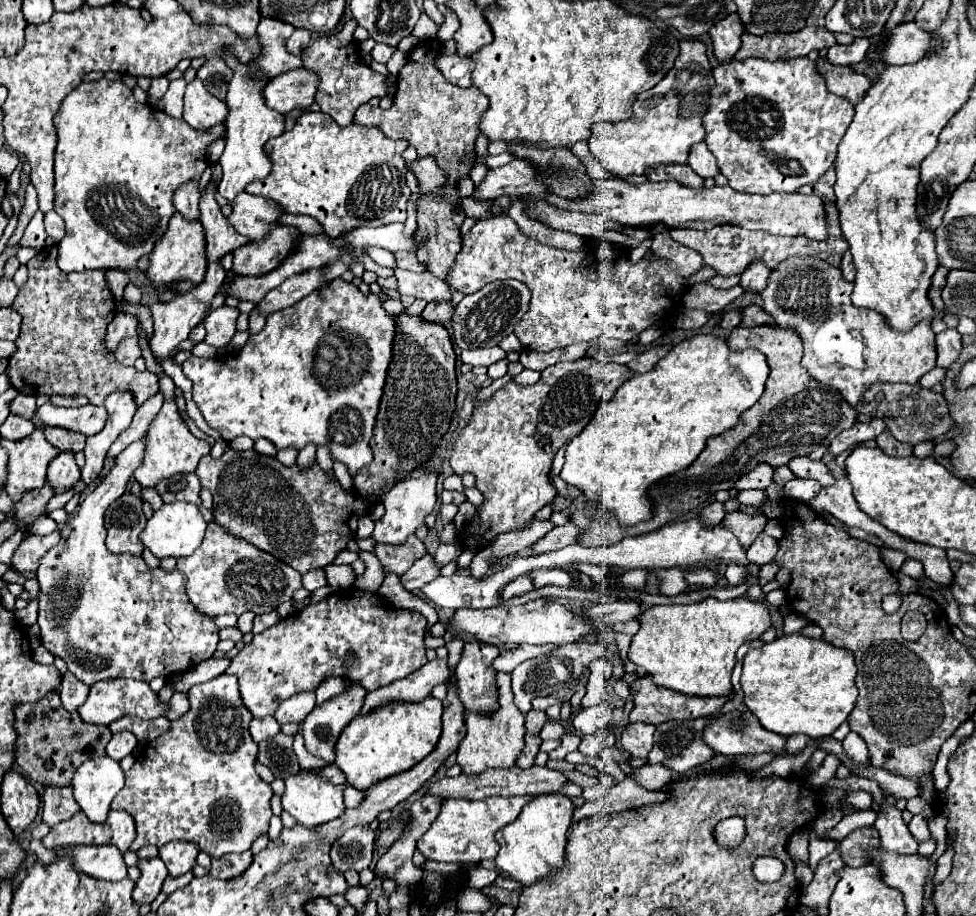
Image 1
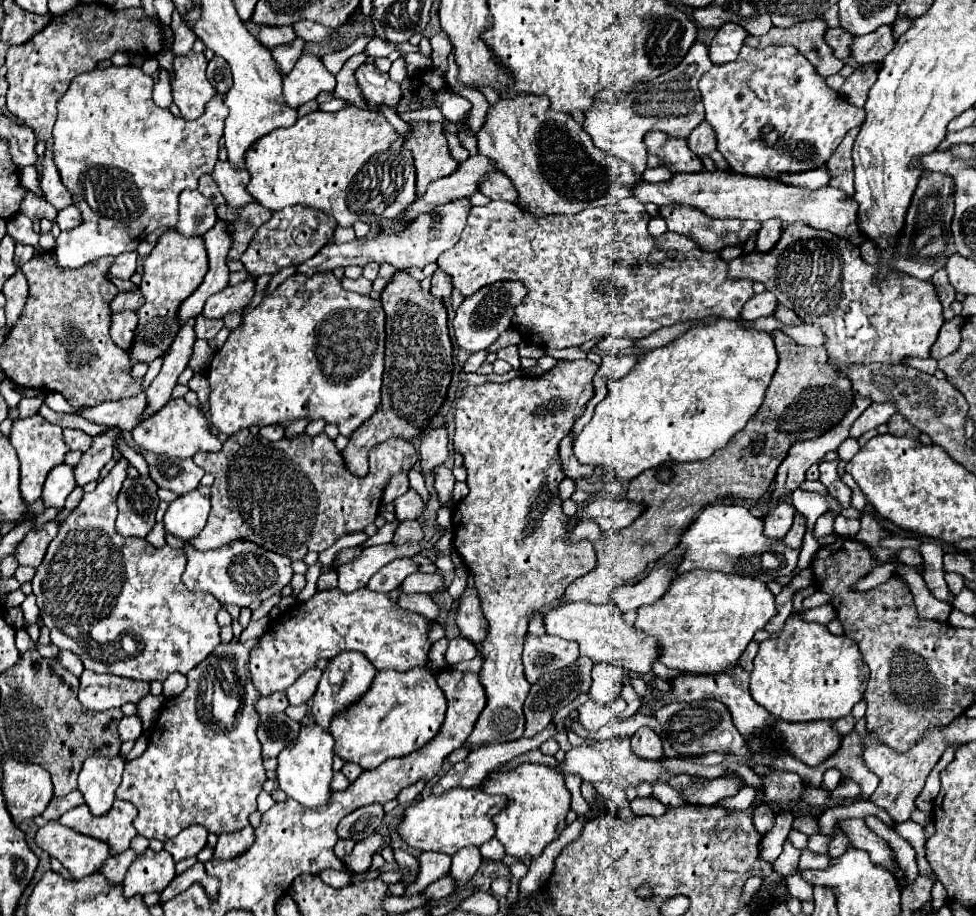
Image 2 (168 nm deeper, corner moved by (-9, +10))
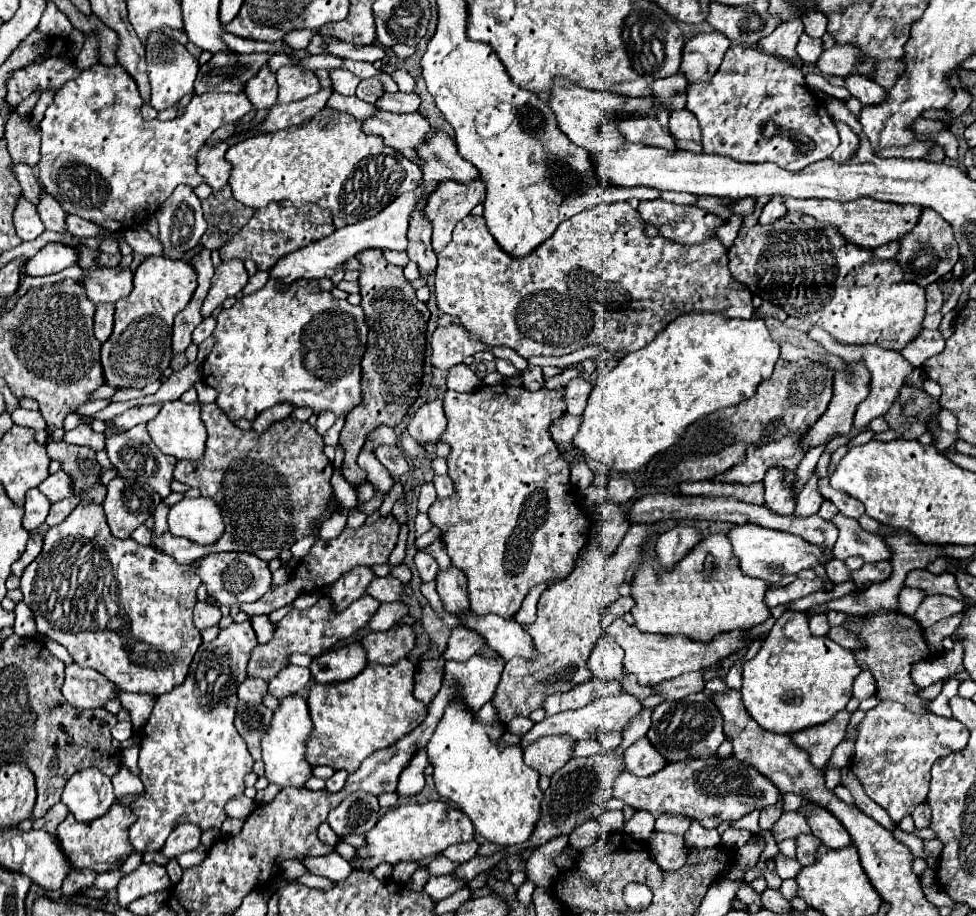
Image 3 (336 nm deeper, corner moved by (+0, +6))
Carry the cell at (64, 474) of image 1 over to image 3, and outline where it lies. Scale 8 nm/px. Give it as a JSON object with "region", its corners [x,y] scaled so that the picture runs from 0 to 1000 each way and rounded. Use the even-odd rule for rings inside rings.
{"region":[[[38,533],[30,535],[30,539],[26,541],[26,552],[24,552],[24,557],[26,557],[24,574],[26,574],[26,579],[34,581],[38,574],[42,574],[46,570],[48,561],[50,561],[50,552],[52,552],[50,546]]]}

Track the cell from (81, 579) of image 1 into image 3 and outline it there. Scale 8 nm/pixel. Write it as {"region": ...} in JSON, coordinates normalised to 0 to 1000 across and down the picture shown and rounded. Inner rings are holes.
{"region":[[[91,550],[91,552],[79,552],[60,574],[50,576],[50,581],[46,583],[46,590],[44,590],[42,605],[26,620],[26,624],[22,629],[22,646],[26,651],[24,657],[36,670],[40,692],[44,692],[44,694],[60,701],[63,705],[67,705],[69,712],[75,716],[75,721],[83,729],[95,729],[95,731],[103,734],[108,740],[112,740],[116,747],[120,747],[128,755],[165,760],[165,758],[177,753],[177,749],[185,749],[185,745],[190,745],[190,736],[194,734],[194,725],[196,725],[196,721],[198,721],[198,716],[200,716],[200,712],[206,703],[206,692],[198,683],[198,677],[196,677],[198,662],[202,659],[202,642],[206,638],[200,622],[202,622],[202,614],[185,618],[177,609],[173,609],[171,605],[159,600],[157,596],[144,596],[138,590],[120,590],[120,587],[116,587],[114,581],[112,581],[112,574],[108,570],[106,552]]]}

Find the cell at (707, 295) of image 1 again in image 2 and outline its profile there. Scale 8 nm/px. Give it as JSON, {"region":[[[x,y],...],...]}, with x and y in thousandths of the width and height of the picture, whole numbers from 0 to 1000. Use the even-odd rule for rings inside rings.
{"region":[[[807,245],[797,262],[797,266],[781,277],[773,273],[770,277],[760,277],[758,282],[750,284],[746,290],[746,303],[752,306],[770,306],[781,308],[785,317],[795,321],[797,332],[814,338],[826,354],[834,354],[844,365],[844,380],[848,382],[850,397],[865,410],[863,400],[875,397],[891,397],[891,395],[910,395],[910,397],[924,397],[928,391],[951,391],[953,380],[961,369],[961,362],[967,354],[965,347],[965,332],[961,321],[951,306],[941,306],[934,301],[924,301],[922,297],[914,299],[910,306],[900,312],[895,308],[898,290],[889,290],[881,282],[881,273],[859,260],[850,253],[836,251],[824,245]]]}

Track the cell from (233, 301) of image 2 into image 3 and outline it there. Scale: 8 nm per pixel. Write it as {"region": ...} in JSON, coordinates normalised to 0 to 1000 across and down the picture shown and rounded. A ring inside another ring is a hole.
{"region":[[[239,284],[239,286],[226,286],[222,293],[220,293],[220,301],[218,301],[218,308],[216,308],[216,314],[214,314],[214,321],[208,330],[208,336],[206,336],[206,343],[212,347],[216,345],[216,341],[228,332],[233,325],[239,325],[241,321],[245,321],[249,317],[249,312],[253,310],[255,306],[255,299],[249,290],[247,284]]]}

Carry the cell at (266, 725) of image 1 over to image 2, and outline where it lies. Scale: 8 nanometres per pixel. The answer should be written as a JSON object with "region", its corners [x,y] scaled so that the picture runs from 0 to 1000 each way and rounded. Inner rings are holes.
{"region":[[[283,755],[283,758],[277,758],[273,762],[266,762],[262,766],[262,777],[264,779],[285,779],[285,777],[291,777],[295,773],[295,762],[291,755]]]}

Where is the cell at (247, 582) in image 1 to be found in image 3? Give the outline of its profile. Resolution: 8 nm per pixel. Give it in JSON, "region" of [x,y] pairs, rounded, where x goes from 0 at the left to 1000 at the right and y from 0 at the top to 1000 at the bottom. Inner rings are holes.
{"region":[[[228,603],[228,605],[214,605],[204,611],[206,618],[202,620],[202,627],[206,635],[212,640],[212,646],[222,653],[224,659],[239,662],[249,657],[261,657],[265,655],[278,640],[278,622],[274,620],[274,614],[259,605],[251,603]]]}

